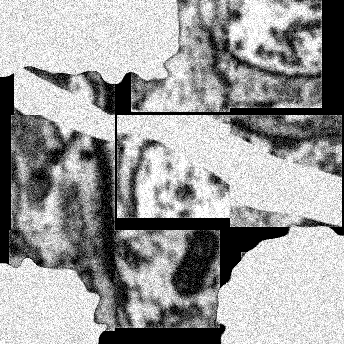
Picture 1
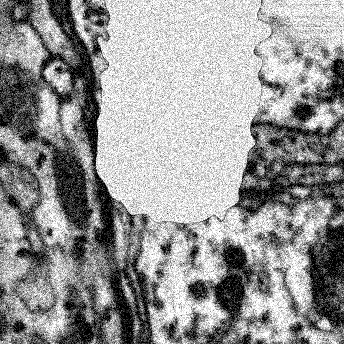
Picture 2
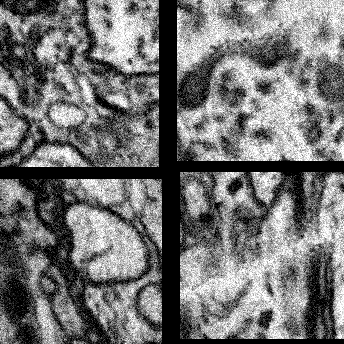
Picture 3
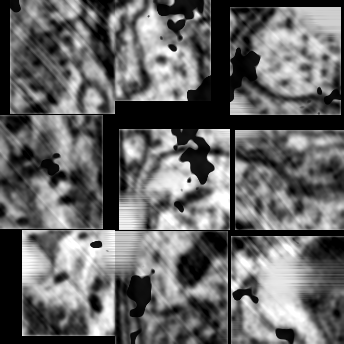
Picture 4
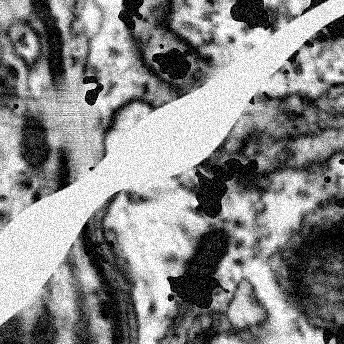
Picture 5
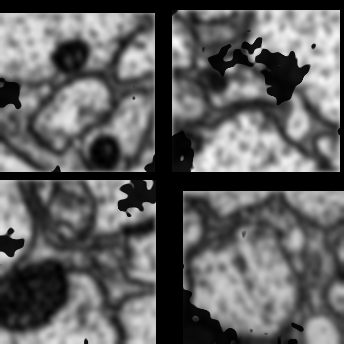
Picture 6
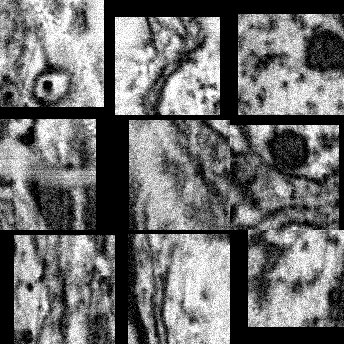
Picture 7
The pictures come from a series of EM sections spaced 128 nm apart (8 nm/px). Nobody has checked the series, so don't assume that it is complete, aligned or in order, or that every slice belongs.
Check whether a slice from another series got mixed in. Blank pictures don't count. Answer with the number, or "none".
6

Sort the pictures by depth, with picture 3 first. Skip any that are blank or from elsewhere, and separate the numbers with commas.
3, 4, 1, 5, 2, 7

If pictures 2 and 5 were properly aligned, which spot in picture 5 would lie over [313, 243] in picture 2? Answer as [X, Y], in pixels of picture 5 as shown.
[296, 239]

